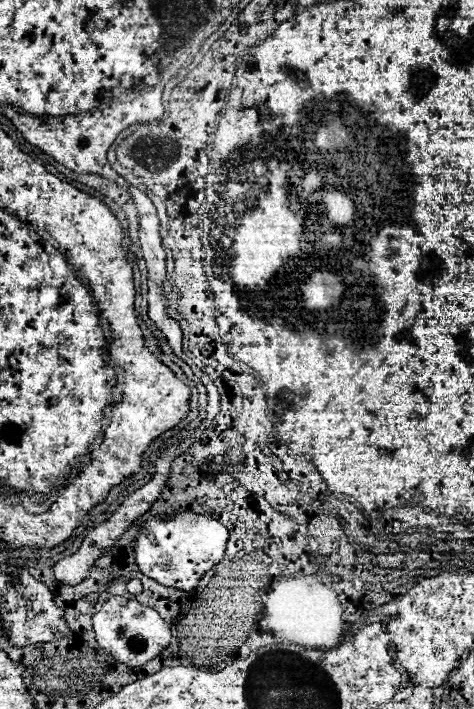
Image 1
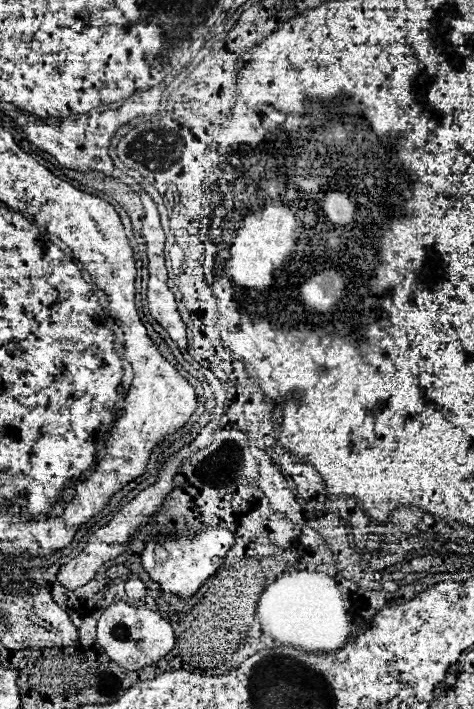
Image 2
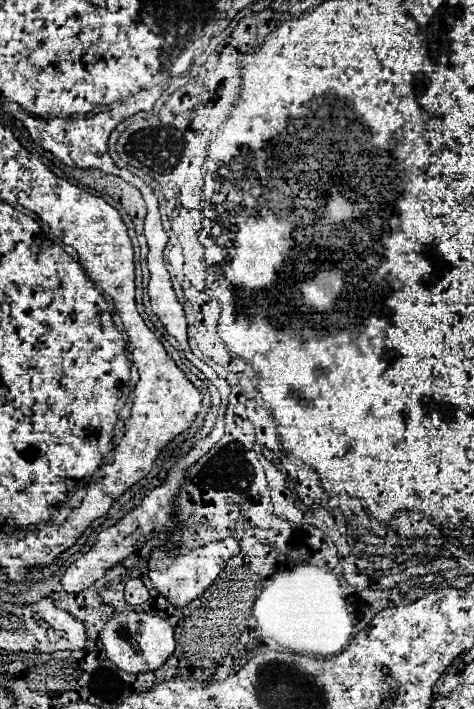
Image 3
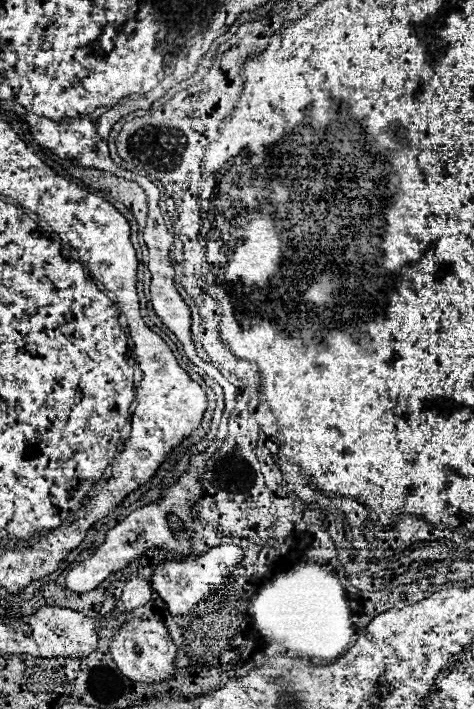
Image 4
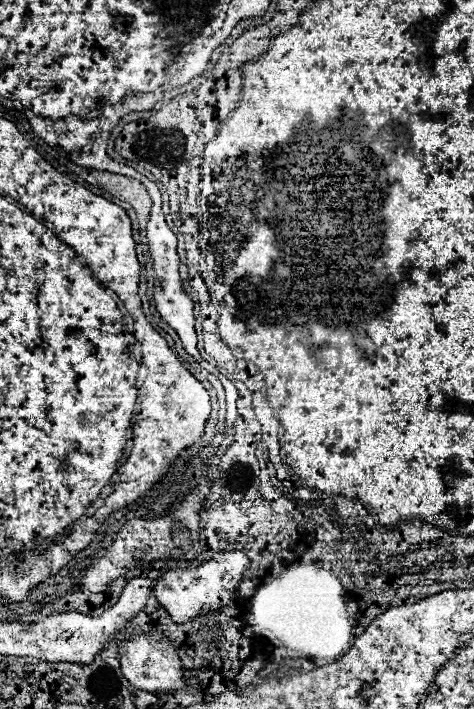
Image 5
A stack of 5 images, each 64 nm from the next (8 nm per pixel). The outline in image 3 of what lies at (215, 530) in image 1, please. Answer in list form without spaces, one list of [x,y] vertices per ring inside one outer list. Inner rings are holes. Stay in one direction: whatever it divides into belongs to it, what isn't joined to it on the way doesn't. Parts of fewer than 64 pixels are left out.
[[[228,538],[222,542],[210,542],[206,546],[194,548],[188,554],[166,554],[162,550],[152,550],[148,566],[150,566],[150,580],[154,584],[154,588],[170,600],[172,606],[188,606],[192,600],[196,600],[208,586],[212,586],[212,582],[218,578],[218,574],[224,570],[224,566],[228,564],[228,560],[232,556],[238,556],[240,548],[238,544]]]

